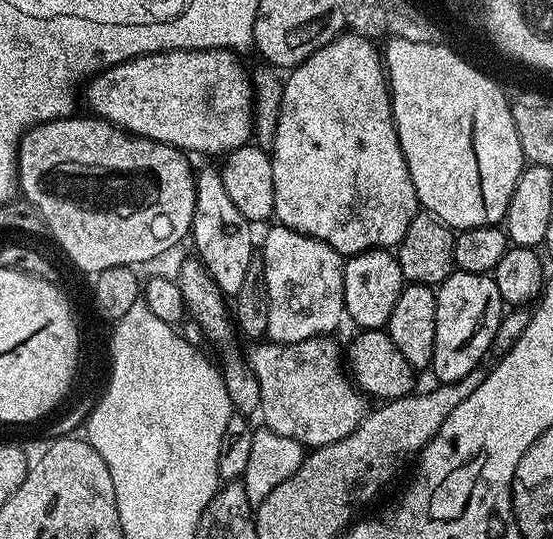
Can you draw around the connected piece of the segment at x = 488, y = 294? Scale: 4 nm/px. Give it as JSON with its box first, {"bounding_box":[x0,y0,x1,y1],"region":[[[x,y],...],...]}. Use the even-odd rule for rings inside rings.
{"bounding_box":[431,270,503,384],"region":[[[457,270],[454,272],[450,278],[445,282],[442,282],[440,286],[436,287],[435,293],[437,296],[437,311],[435,312],[435,348],[433,349],[433,365],[431,367],[431,374],[434,374],[434,376],[438,378],[436,381],[441,384],[446,382],[458,382],[459,380],[463,380],[463,376],[467,376],[467,372],[471,372],[477,366],[482,365],[482,363],[486,361],[484,359],[485,353],[487,353],[488,350],[492,351],[494,349],[493,341],[499,332],[499,324],[503,317],[501,293],[495,284],[495,280],[489,274],[472,274],[466,270]]]}

